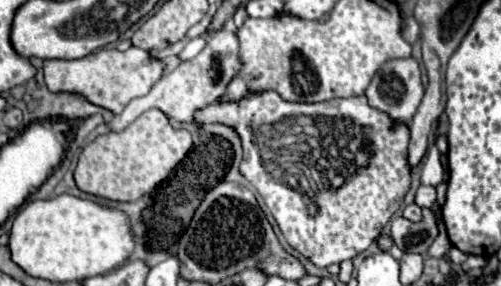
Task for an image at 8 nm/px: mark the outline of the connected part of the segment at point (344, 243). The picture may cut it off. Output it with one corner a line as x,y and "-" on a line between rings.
250,90
240,100
212,102
194,112
194,124
198,126
216,122
236,130
244,150
240,174
260,192
290,246
318,268
340,264
368,250
392,214
398,212
410,188
410,168
406,164
410,132
408,128
390,130
390,118
370,108
364,96
310,104
288,102
270,90

